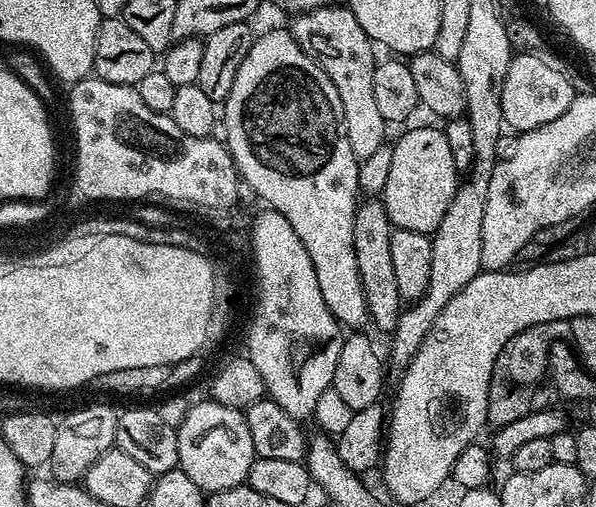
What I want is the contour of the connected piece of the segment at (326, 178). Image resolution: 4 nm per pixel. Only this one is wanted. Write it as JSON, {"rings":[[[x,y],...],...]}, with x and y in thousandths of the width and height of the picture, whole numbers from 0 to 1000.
{"rings":[[[482,55],[456,57],[451,65],[440,67],[438,73],[435,67],[424,79],[419,101],[413,101],[413,116],[406,116],[406,132],[399,132],[399,150],[393,156],[393,172],[386,172],[386,187],[372,201],[372,254],[374,247],[378,262],[374,268],[379,272],[384,298],[389,300],[404,359],[416,365],[431,391],[436,387],[448,410],[465,412],[480,432],[480,440],[487,440],[487,448],[500,456],[500,471],[507,471],[507,487],[513,487],[513,503],[520,503],[520,519],[527,519],[527,542],[534,542],[534,566],[540,574],[540,590],[547,590],[547,606],[554,606],[564,631],[586,651],[602,651],[611,645],[611,639],[616,643],[621,627],[614,606],[614,582],[607,574],[607,542],[601,542],[601,511],[594,511],[594,424],[604,381],[601,361],[604,320],[599,318],[594,298],[587,298],[587,274],[577,249],[574,195],[567,195],[567,178],[560,172],[554,148],[540,140],[537,126],[490,75]]]}

